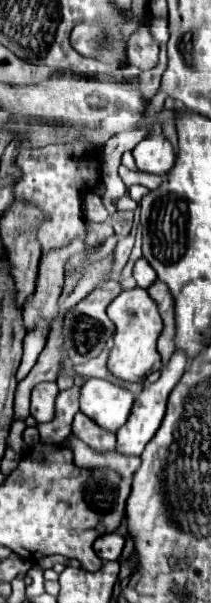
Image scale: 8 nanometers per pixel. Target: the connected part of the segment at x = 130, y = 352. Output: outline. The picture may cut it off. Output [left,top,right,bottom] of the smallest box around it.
[107,287,163,383]

